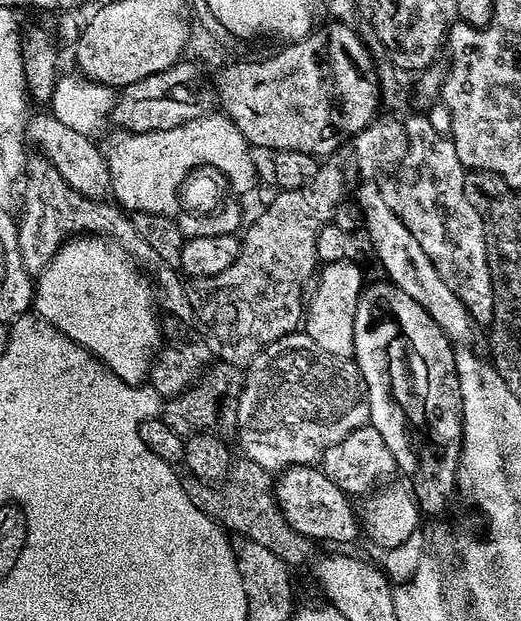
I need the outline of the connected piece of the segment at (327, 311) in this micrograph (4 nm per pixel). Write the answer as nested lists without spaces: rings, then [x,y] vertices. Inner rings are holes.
[[[327,261],[321,266],[316,277],[318,286],[314,289],[314,298],[311,301],[309,298],[304,313],[304,332],[324,351],[348,358],[354,356],[354,320],[358,297],[364,288],[362,273],[352,261]]]

